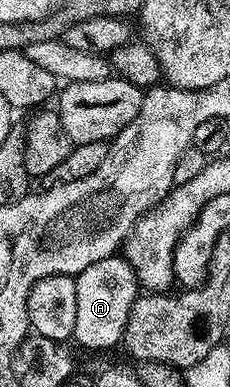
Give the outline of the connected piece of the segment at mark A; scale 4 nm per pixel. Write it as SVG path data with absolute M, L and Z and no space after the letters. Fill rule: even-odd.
M121 254L104 257L96 265L88 265L74 281L76 285L76 329L73 342L90 351L106 351L118 347L126 332L132 305L140 294L140 284L132 265Z

